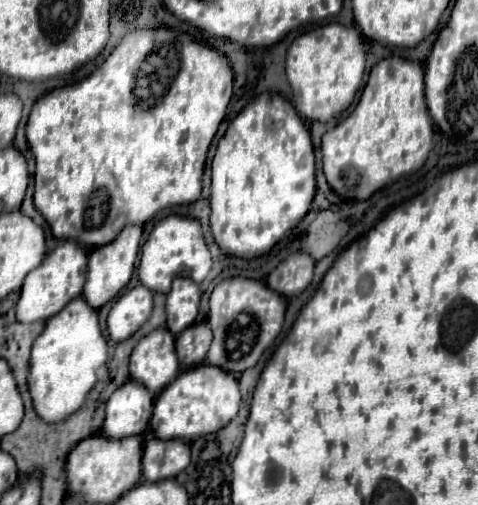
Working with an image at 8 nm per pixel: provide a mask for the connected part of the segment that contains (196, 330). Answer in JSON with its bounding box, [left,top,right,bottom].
[176,321,212,367]

